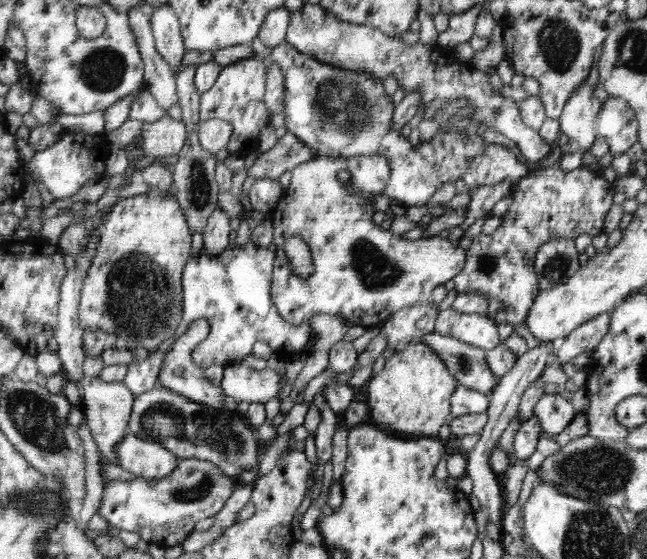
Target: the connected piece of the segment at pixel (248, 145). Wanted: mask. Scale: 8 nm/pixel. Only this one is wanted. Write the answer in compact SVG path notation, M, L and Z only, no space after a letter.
M256 54L222 67L216 82L208 92L201 94L199 114L202 121L222 119L230 122L234 132L227 149L230 153L247 155L258 149L260 131L269 125L270 115L265 104L265 84L267 63L264 57Z

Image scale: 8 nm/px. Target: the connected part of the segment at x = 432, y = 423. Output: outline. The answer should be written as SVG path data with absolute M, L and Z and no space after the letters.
M408 343L401 351L389 354L383 370L373 374L368 384L367 424L374 424L401 437L418 438L438 436L438 430L451 416L450 398L458 386L458 379L450 375L436 351L424 343Z

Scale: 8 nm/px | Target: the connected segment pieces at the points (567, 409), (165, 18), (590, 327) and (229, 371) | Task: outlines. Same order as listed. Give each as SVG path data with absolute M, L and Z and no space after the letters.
M559 392L546 393L534 406L534 415L540 417L543 432L548 437L557 436L574 420L576 411L571 401L563 398Z
M164 4L154 9L149 22L155 37L156 49L176 76L180 72L179 64L186 50L179 19L173 8Z
M609 313L587 320L563 338L562 345L556 352L556 362L564 365L576 358L581 352L593 351L601 338L608 332L610 322Z
M230 361L225 365L221 388L236 403L244 400L249 403L266 403L282 392L284 380L276 370L267 367L255 370L246 367L241 361Z

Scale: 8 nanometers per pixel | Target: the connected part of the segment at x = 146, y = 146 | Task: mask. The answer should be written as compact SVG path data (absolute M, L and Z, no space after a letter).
M163 116L153 123L147 124L142 131L140 147L144 154L155 157L174 156L181 151L187 137L183 121Z

